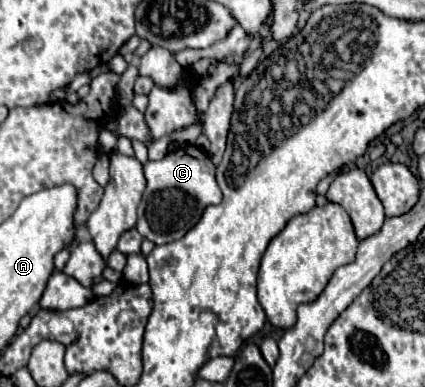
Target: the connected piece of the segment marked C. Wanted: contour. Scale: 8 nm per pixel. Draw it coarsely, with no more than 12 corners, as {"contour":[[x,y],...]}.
{"contour":[[178,147],[144,165],[138,233],[182,239],[222,201],[210,157]]}

